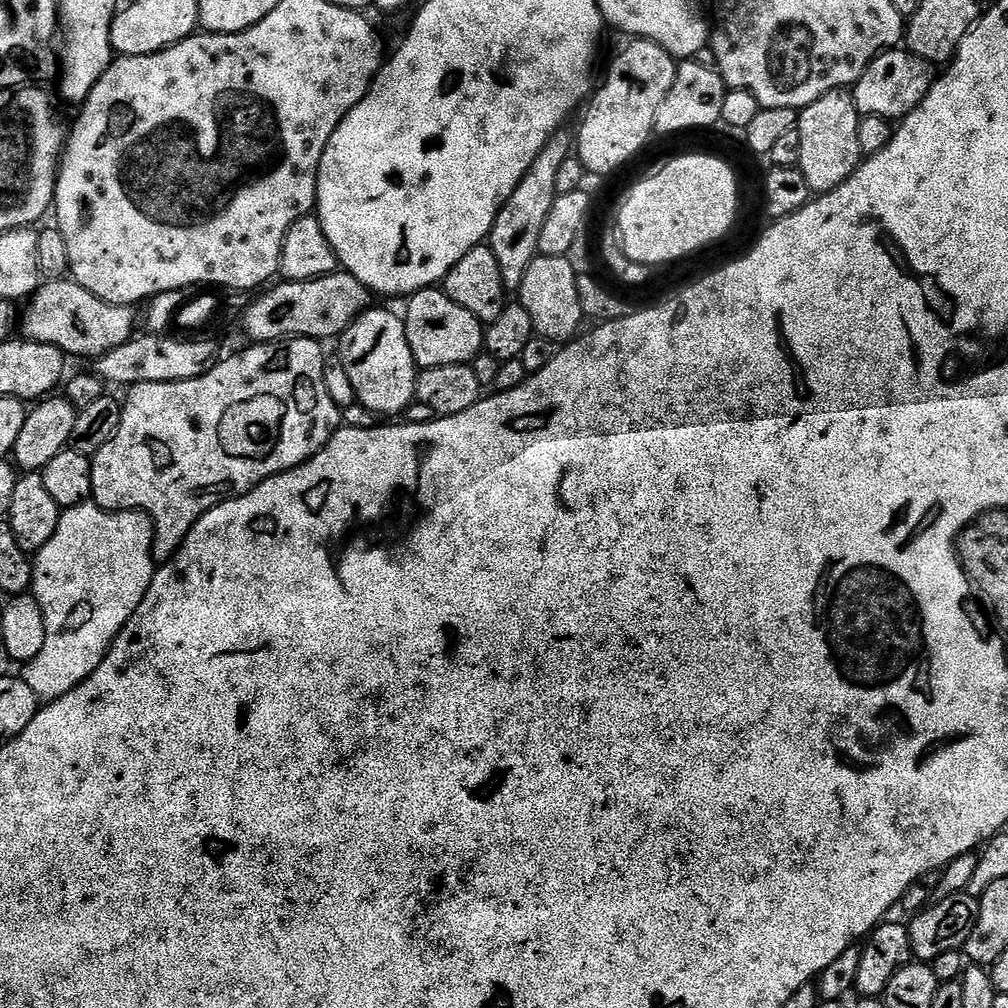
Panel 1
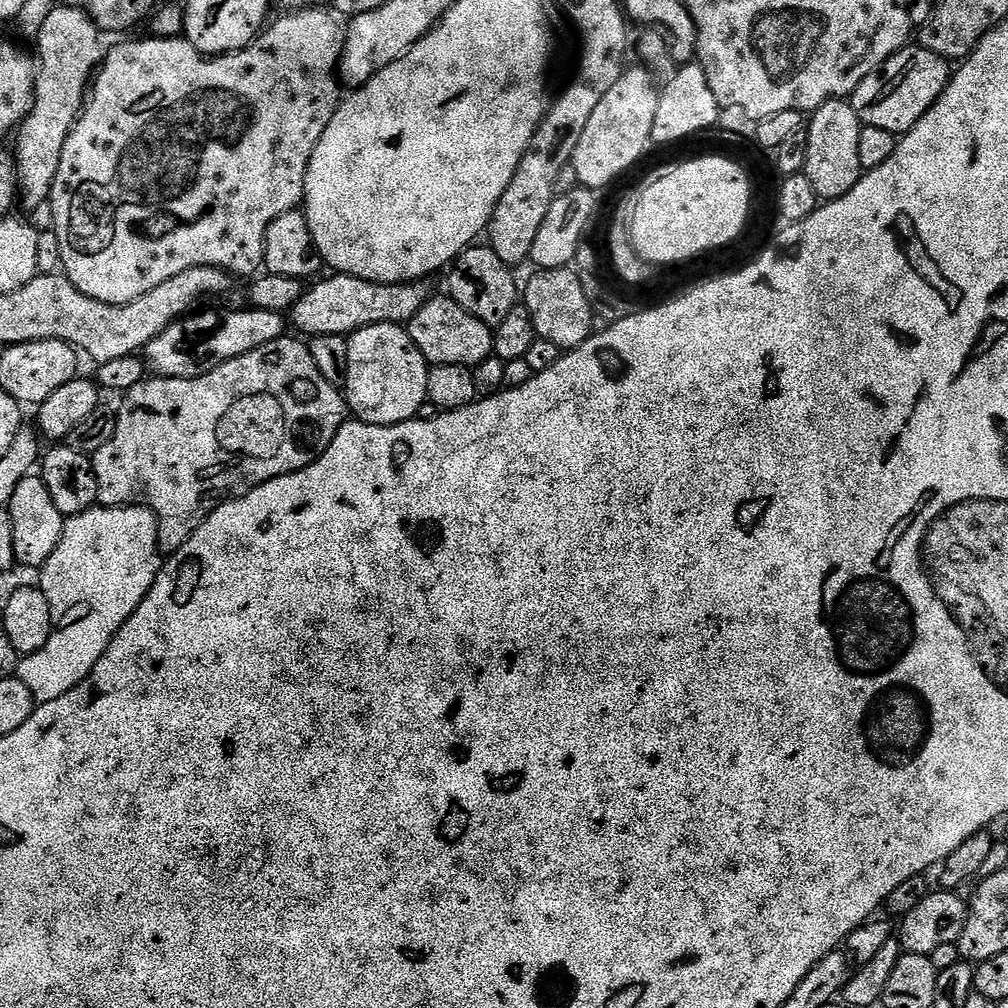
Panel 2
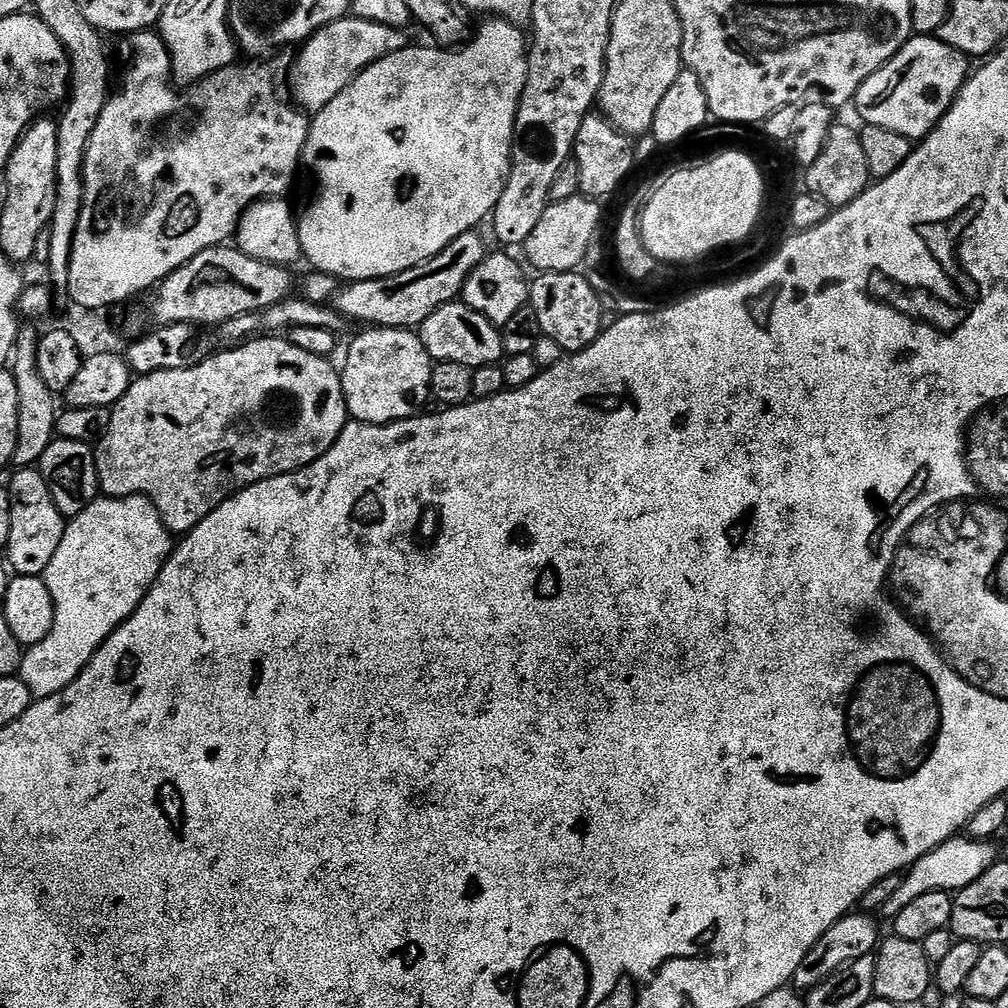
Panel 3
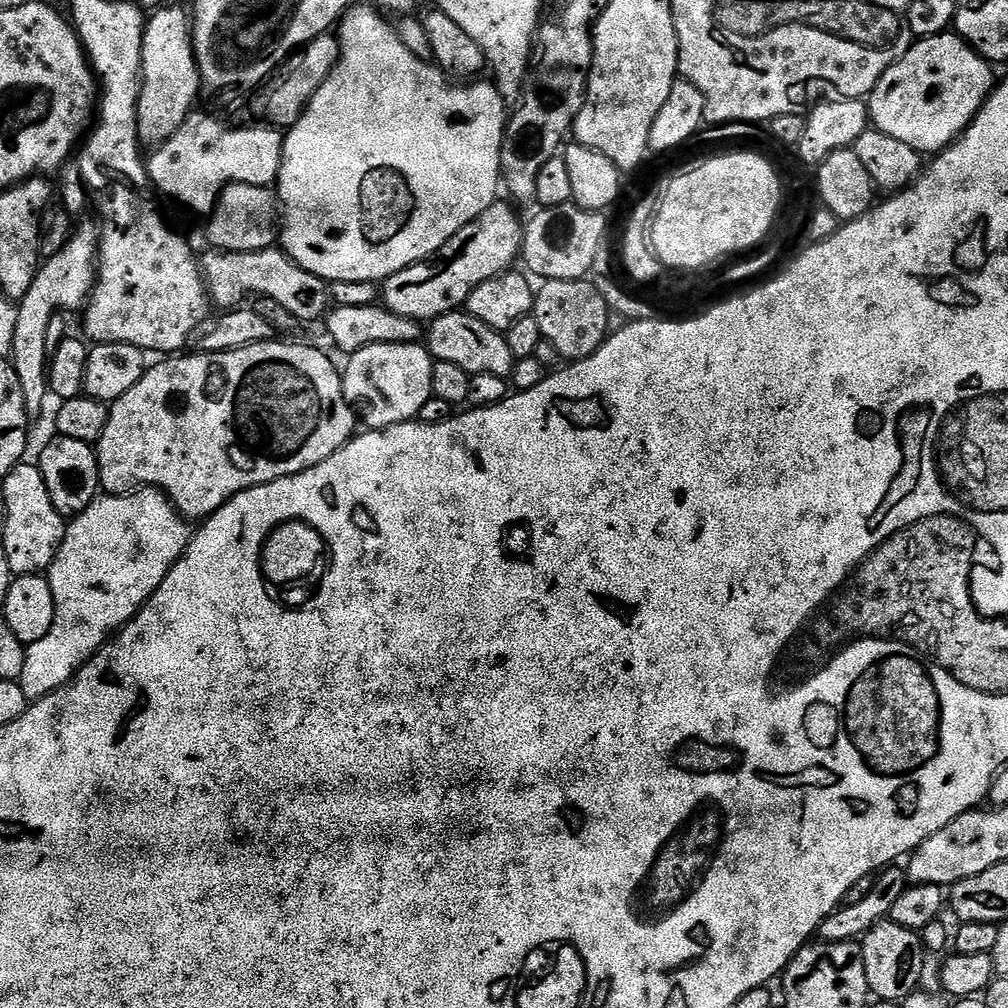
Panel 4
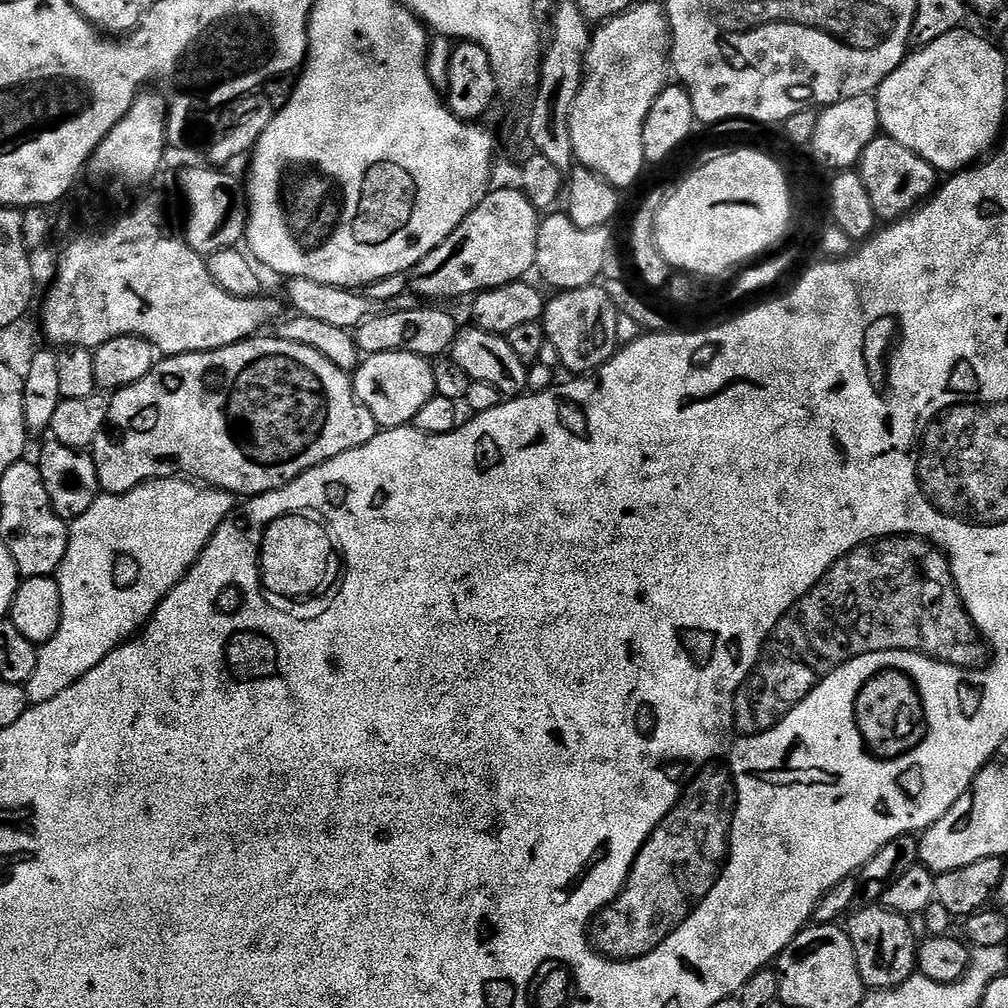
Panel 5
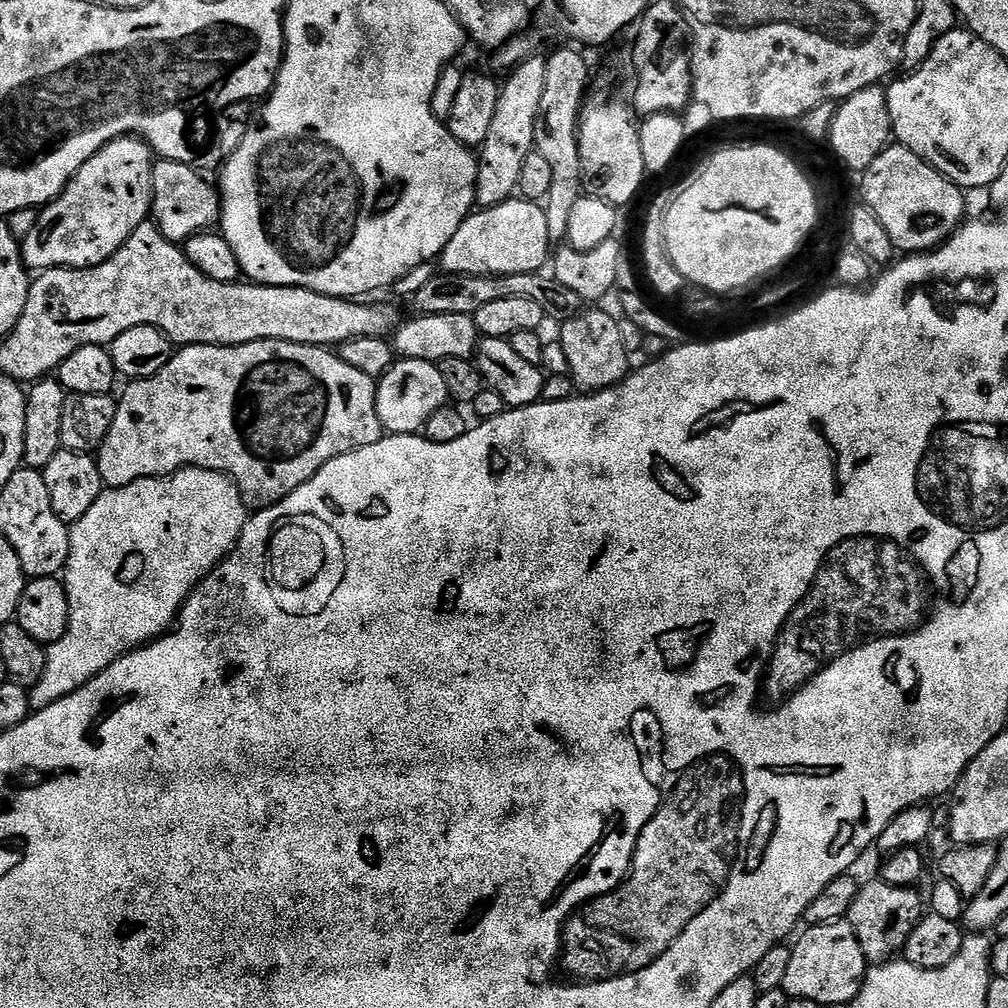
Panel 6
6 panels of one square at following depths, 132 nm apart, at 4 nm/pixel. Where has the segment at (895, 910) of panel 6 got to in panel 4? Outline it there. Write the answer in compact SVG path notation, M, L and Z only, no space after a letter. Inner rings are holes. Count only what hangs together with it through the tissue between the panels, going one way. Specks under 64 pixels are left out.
M891 918L882 920L863 936L860 949L866 966L868 991L875 999L877 996L880 1000L903 1002L921 987L926 949L918 932L898 926Z

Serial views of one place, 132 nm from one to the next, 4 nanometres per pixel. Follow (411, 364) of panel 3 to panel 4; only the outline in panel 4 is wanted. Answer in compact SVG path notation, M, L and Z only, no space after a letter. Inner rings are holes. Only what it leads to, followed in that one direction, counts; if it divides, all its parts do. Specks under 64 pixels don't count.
M417 342L414 344L371 344L370 346L366 346L362 350L358 350L357 352L351 353L347 357L348 365L345 368L342 368L342 379L344 381L344 397L348 399L349 404L356 406L359 405L358 402L360 400L360 404L364 407L364 416L362 412L362 420L364 420L369 429L379 430L382 428L389 428L390 426L394 426L395 424L407 424L409 422L415 421L417 419L416 416L420 411L423 410L424 407L427 406L428 400L431 401L433 399L432 394L432 365L434 363L432 359L432 353L428 351L427 347L423 343Z

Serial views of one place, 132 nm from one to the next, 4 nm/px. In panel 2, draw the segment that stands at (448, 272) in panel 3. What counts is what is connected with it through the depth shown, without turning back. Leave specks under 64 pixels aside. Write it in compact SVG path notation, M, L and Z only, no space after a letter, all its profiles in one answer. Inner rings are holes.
M332 274L329 280L317 279L312 289L304 290L290 311L290 324L305 337L343 336L375 324L407 325L430 299L427 279L408 280L405 284L379 284L357 276Z

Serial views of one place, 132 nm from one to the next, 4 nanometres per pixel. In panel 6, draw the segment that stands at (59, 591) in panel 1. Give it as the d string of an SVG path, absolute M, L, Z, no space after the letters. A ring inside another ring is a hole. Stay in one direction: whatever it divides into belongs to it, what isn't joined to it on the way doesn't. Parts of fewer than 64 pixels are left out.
M182 468L170 476L157 476L151 480L136 480L130 486L109 488L101 492L100 497L94 502L94 506L90 506L90 510L86 510L86 514L82 514L82 518L78 518L78 522L71 525L68 533L70 554L62 573L62 583L70 602L70 622L66 634L62 634L62 638L58 638L58 642L47 645L48 657L46 658L46 671L42 674L42 682L35 684L28 694L33 709L45 708L70 694L74 694L74 690L86 686L86 682L90 682L90 678L102 674L102 670L109 668L120 656L125 656L127 652L135 652L137 648L143 648L144 645L152 643L169 631L175 625L176 618L180 615L180 607L186 603L189 594L224 561L225 556L231 554L245 524L248 523L249 515L249 509L244 503L236 481L230 476L222 475L221 472L205 468Z

